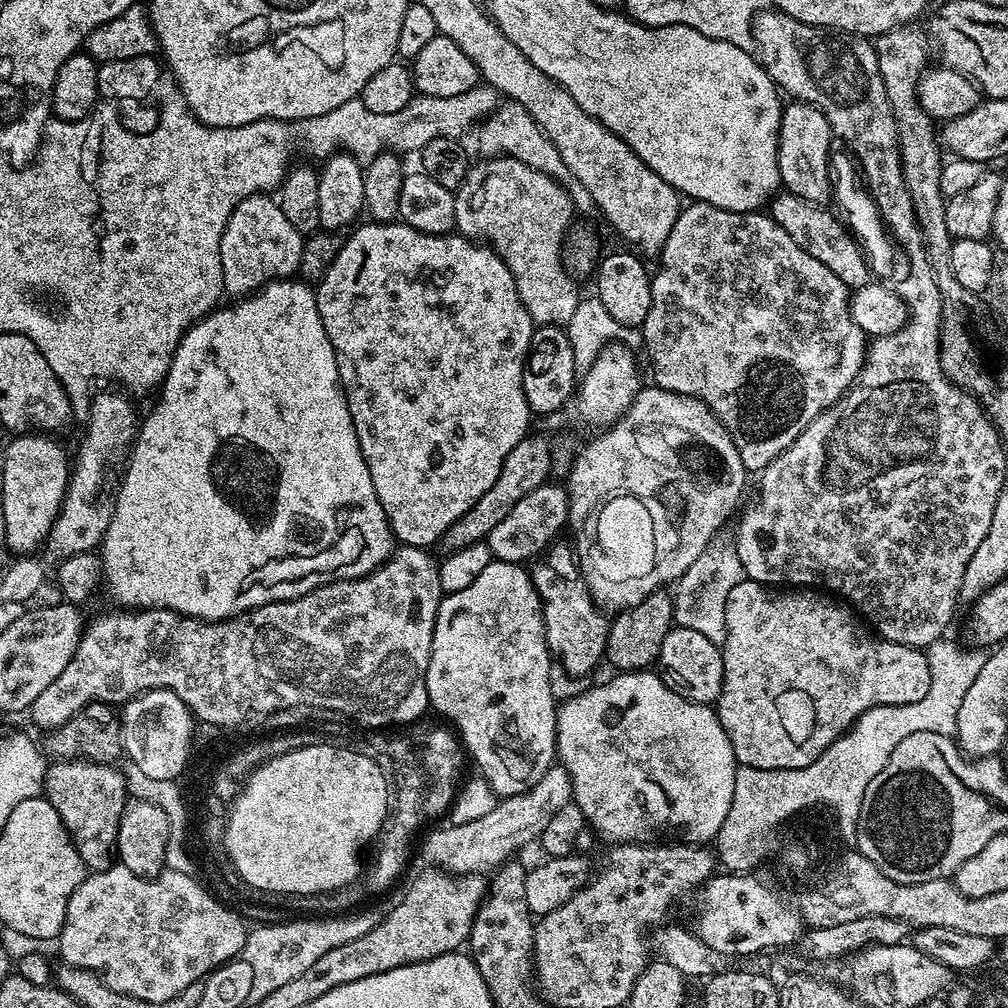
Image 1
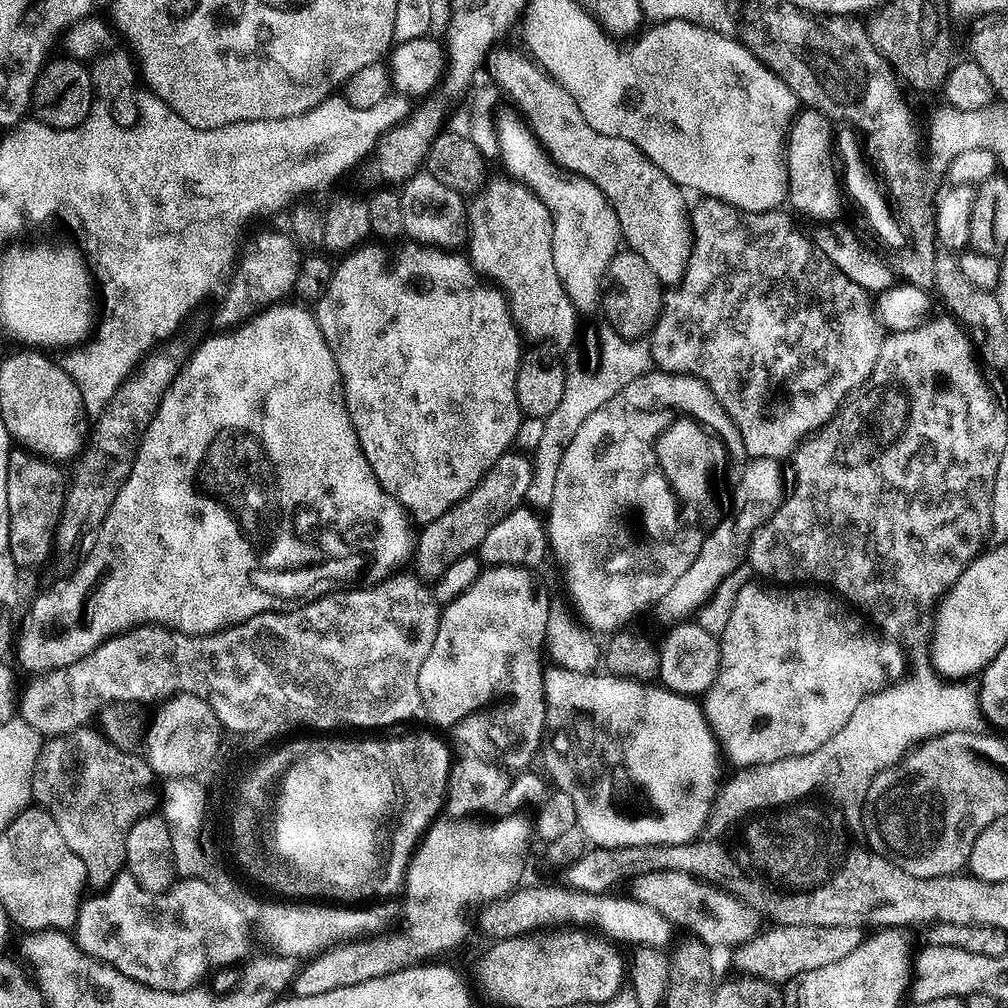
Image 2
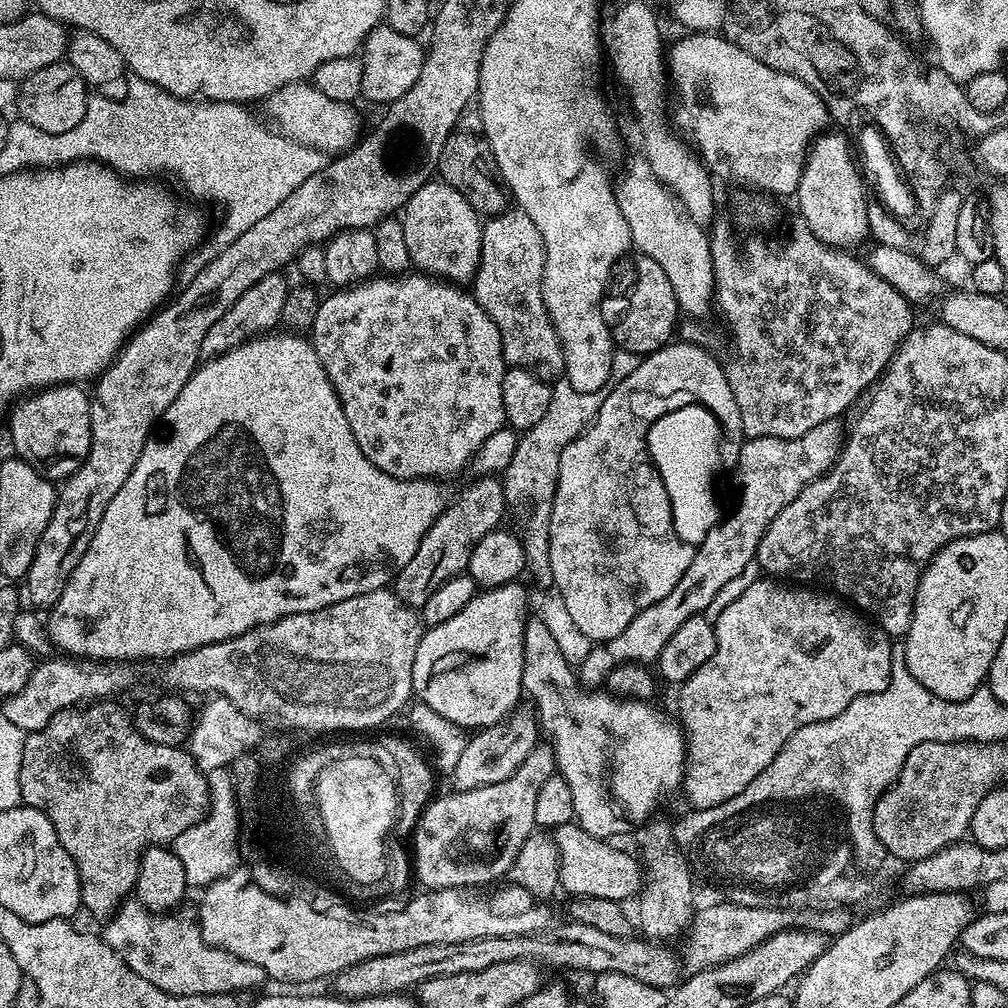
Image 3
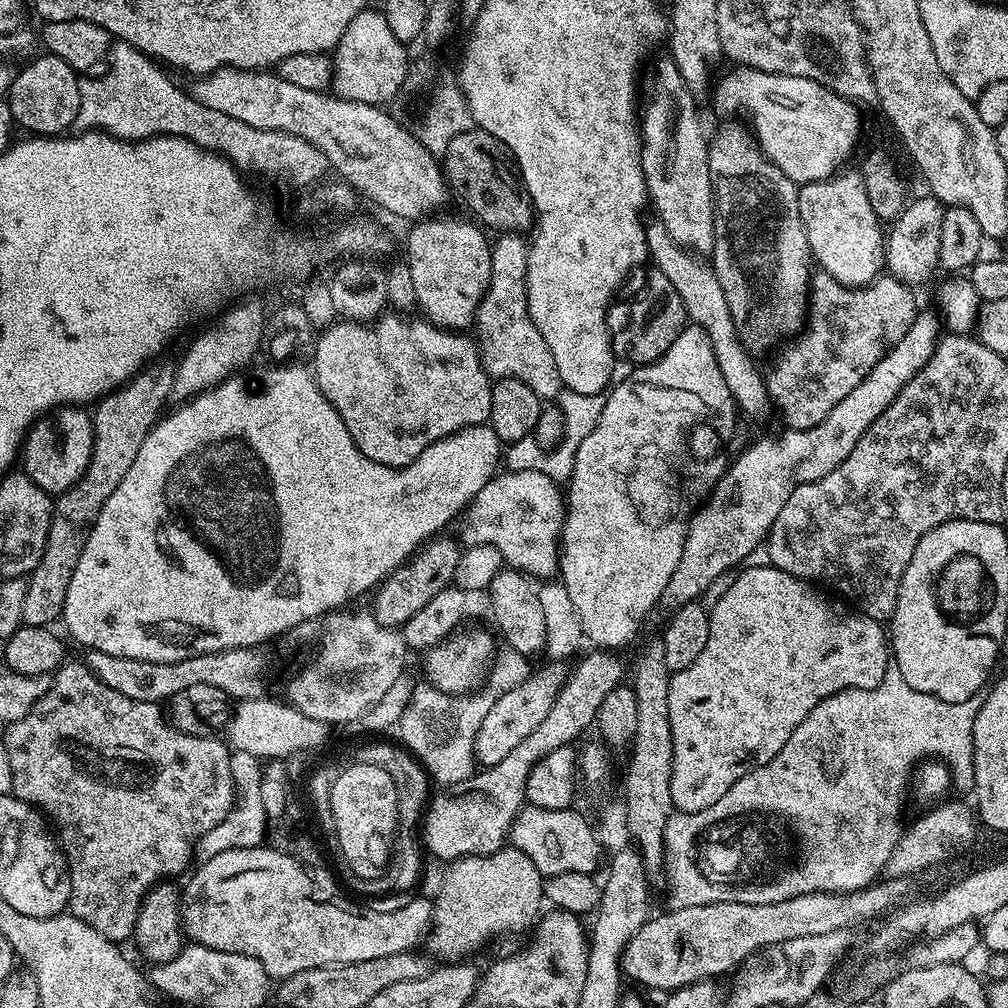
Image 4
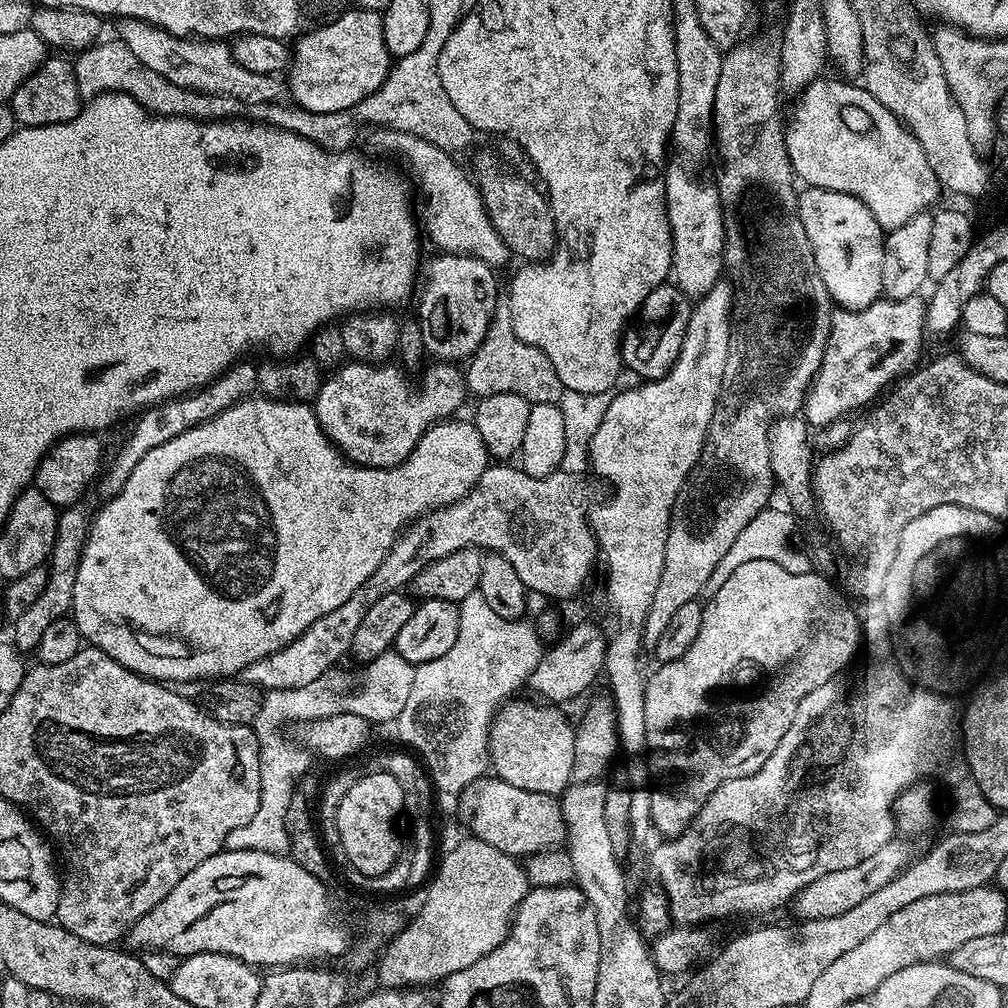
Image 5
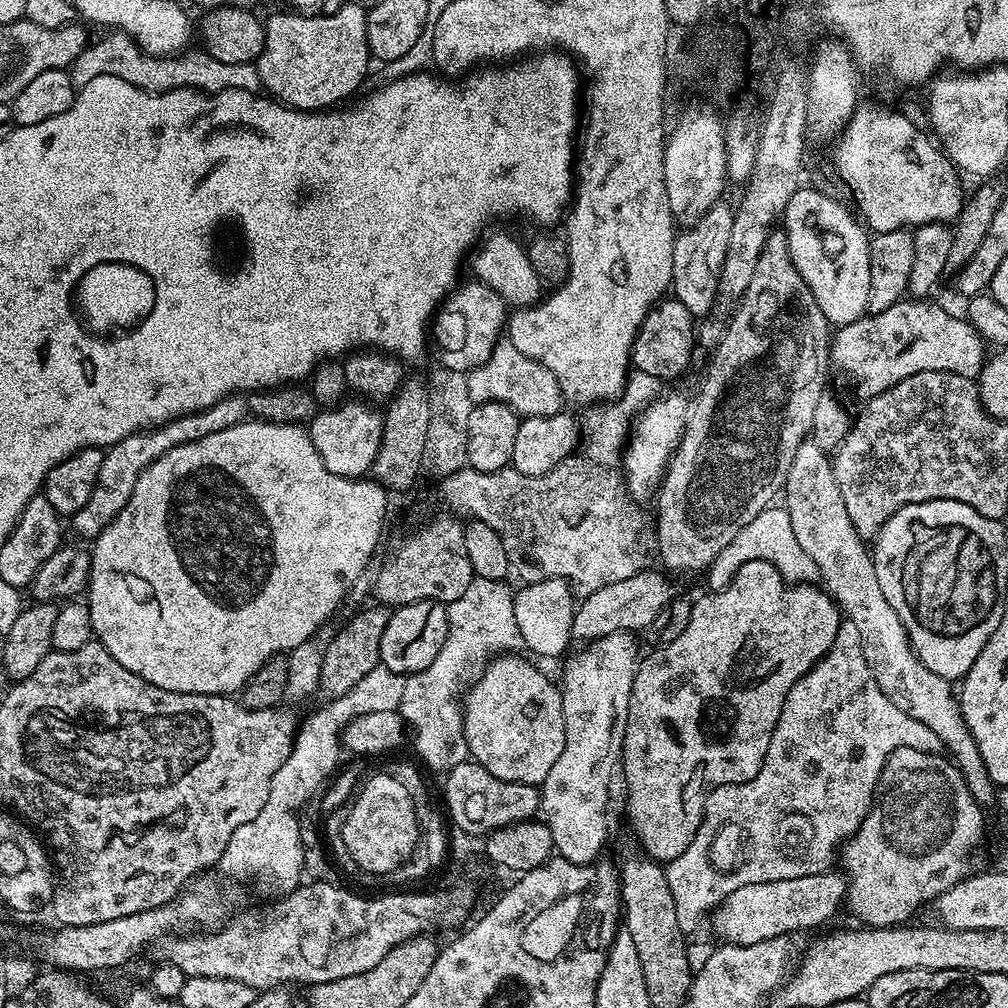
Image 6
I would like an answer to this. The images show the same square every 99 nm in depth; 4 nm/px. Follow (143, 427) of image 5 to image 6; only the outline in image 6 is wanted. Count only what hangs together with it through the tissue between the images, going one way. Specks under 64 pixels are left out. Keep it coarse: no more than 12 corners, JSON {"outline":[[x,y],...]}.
{"outline":[[237,394],[135,432],[105,451],[90,502],[70,517],[99,536],[162,454],[249,419]]}

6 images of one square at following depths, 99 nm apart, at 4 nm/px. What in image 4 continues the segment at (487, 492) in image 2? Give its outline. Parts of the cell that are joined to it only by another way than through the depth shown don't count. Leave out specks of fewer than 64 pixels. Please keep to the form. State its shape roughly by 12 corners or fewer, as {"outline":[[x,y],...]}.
{"outline":[[448,534],[375,589],[370,611],[399,629],[455,581],[462,551]]}

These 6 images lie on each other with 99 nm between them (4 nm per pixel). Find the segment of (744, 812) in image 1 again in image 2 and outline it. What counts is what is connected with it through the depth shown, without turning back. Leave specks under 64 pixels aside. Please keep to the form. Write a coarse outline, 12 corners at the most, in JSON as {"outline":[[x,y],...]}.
{"outline":[[931,659],[858,702],[817,749],[743,769],[712,828],[827,782],[859,825],[866,790],[917,744],[979,729],[975,683]]}

